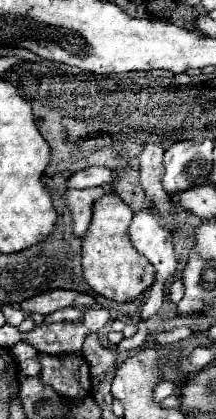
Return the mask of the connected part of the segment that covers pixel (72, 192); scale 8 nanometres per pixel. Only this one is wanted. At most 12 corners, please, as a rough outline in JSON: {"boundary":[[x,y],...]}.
{"boundary":[[113,185],[93,189],[69,189],[65,193],[73,229],[79,237],[87,233],[93,203]]}

